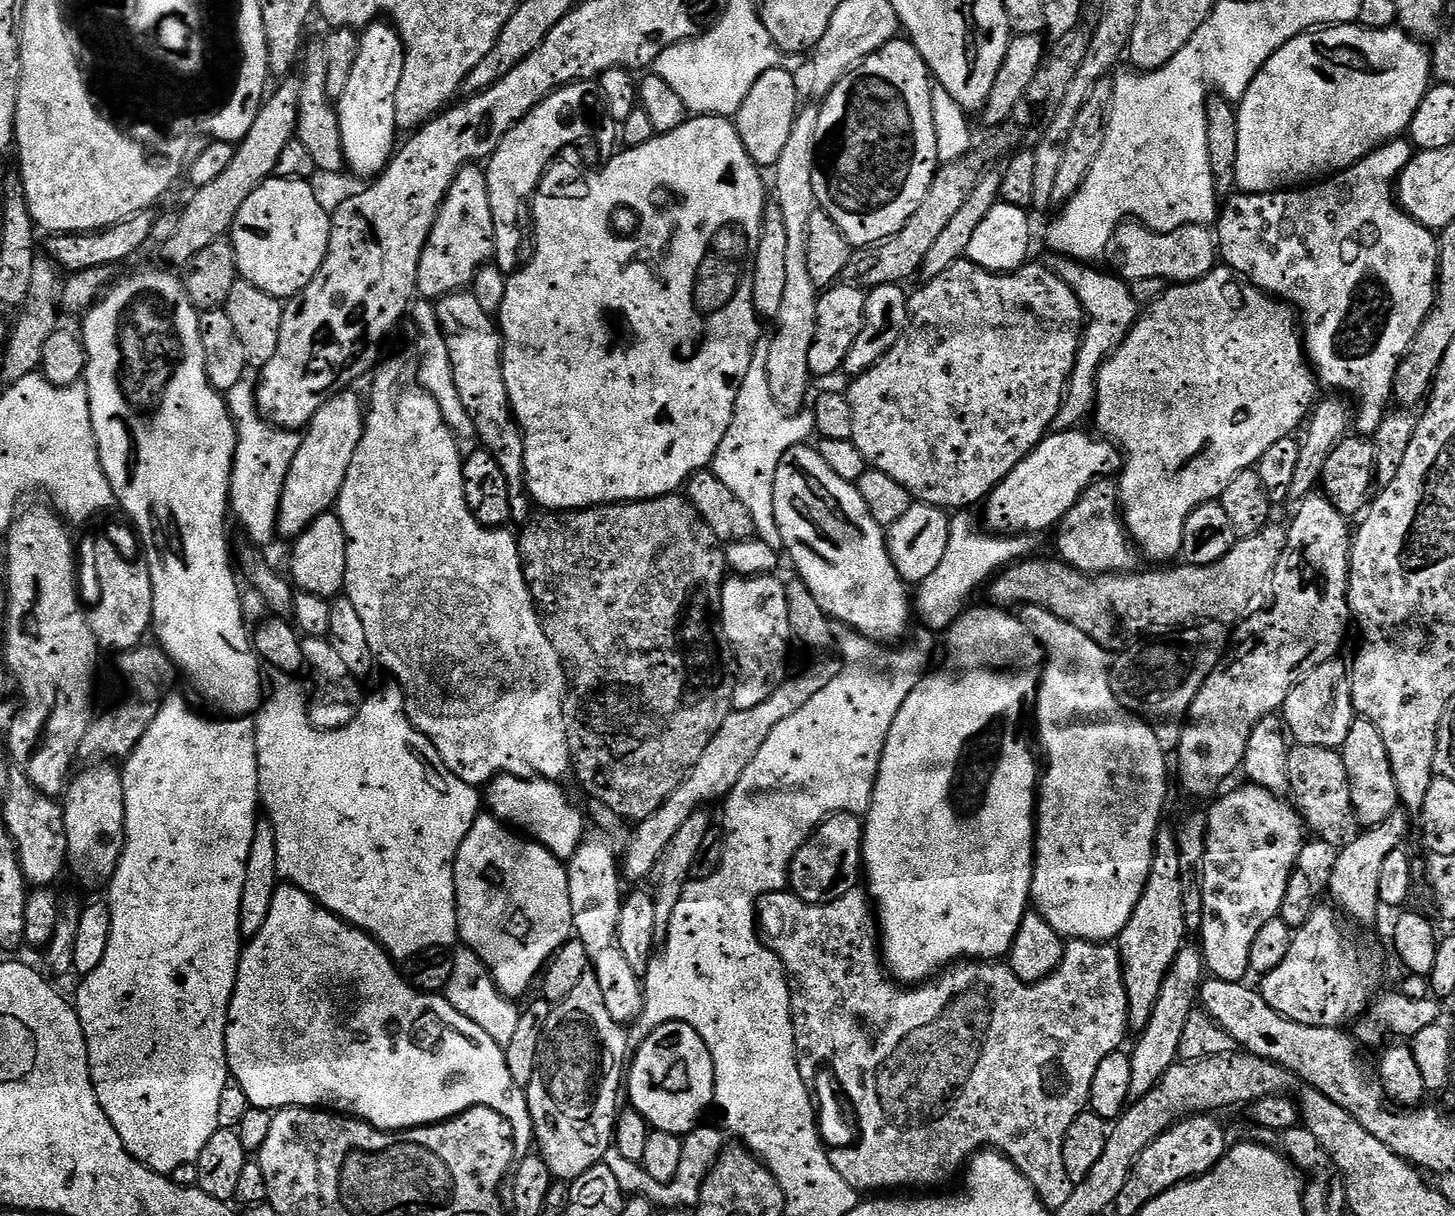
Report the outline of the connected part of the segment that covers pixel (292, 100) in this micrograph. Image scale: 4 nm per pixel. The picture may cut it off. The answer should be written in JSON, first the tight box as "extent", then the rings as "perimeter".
{"extent":[162,79,302,266],"perimeter":[[[285,79],[281,83],[285,84],[276,93],[273,91],[265,99],[264,105],[258,110],[258,118],[254,118],[254,126],[250,126],[250,134],[246,134],[246,138],[235,145],[236,153],[234,158],[230,158],[230,166],[226,166],[226,170],[222,170],[222,174],[218,174],[218,178],[214,178],[214,182],[206,182],[206,186],[196,188],[193,191],[194,194],[189,198],[188,205],[182,208],[180,212],[178,231],[171,236],[170,242],[166,242],[162,246],[162,252],[170,263],[184,264],[183,266],[191,265],[192,259],[198,254],[202,254],[202,250],[206,250],[206,246],[210,246],[210,242],[225,239],[231,233],[234,218],[238,218],[238,210],[242,210],[242,202],[246,202],[246,198],[250,198],[250,194],[254,194],[254,190],[258,190],[258,186],[266,183],[275,173],[278,157],[282,154],[286,142],[293,140],[296,135],[296,122],[298,120],[296,108],[300,105],[302,84],[299,79],[292,79]]]}

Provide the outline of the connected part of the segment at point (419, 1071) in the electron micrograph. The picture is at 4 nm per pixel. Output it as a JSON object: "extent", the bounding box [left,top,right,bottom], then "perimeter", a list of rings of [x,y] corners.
{"extent":[226,882,536,1157],"perimeter":[[[284,882],[277,887],[274,902],[270,902],[270,914],[266,918],[266,926],[258,930],[258,934],[251,937],[243,945],[238,966],[238,978],[232,991],[232,1001],[228,1007],[228,1025],[226,1026],[226,1054],[228,1055],[228,1071],[231,1079],[246,1090],[249,1105],[254,1108],[279,1110],[282,1108],[314,1108],[317,1110],[331,1110],[337,1114],[347,1114],[374,1128],[383,1128],[386,1132],[402,1132],[405,1128],[422,1128],[450,1120],[469,1112],[472,1108],[489,1108],[502,1118],[512,1123],[512,1133],[516,1143],[517,1157],[529,1155],[533,1151],[536,1135],[534,1122],[530,1118],[528,1093],[520,1088],[510,1078],[510,1070],[506,1070],[504,1049],[486,1034],[466,1014],[458,1014],[454,1006],[450,1006],[447,995],[435,992],[419,992],[413,988],[407,979],[396,968],[388,951],[376,939],[363,932],[360,928],[338,919],[333,912],[328,912],[304,893],[300,888]]]}

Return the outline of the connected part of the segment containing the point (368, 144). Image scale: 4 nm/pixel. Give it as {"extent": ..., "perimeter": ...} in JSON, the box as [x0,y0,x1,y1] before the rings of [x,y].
{"extent":[336,22,404,178],"perimeter":[[[373,22],[359,33],[360,48],[354,58],[354,70],[350,70],[350,82],[342,90],[336,113],[340,119],[340,141],[344,151],[345,165],[356,176],[375,178],[384,171],[384,167],[392,159],[397,147],[398,129],[396,127],[396,99],[398,98],[398,82],[402,82],[404,69],[404,43],[400,41],[400,33],[388,22]]]}

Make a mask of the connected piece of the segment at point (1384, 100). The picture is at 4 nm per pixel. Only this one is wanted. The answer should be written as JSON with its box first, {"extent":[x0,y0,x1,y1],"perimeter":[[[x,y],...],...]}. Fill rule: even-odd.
{"extent":[1236,23,1430,192],"perimeter":[[[1349,23],[1326,26],[1317,30],[1295,36],[1286,46],[1282,46],[1263,64],[1260,73],[1251,80],[1246,94],[1238,101],[1238,150],[1236,185],[1240,192],[1275,192],[1277,190],[1292,190],[1309,182],[1319,181],[1329,174],[1343,172],[1352,164],[1357,164],[1366,154],[1387,144],[1389,140],[1403,137],[1409,131],[1411,120],[1418,110],[1424,95],[1429,90],[1430,52],[1423,48],[1419,39],[1397,27],[1365,28],[1361,24]]]}

